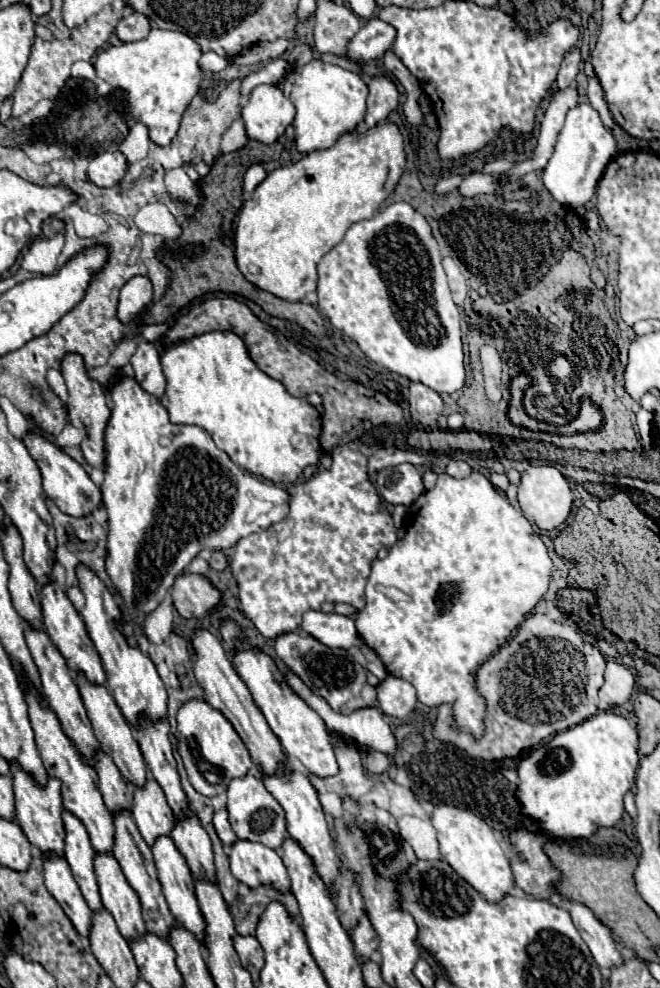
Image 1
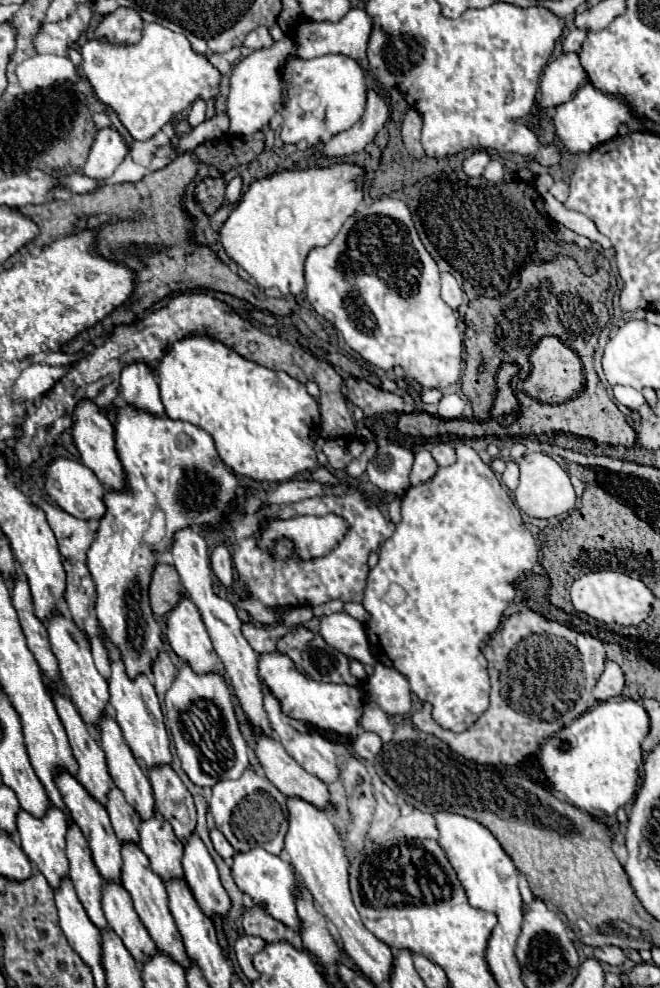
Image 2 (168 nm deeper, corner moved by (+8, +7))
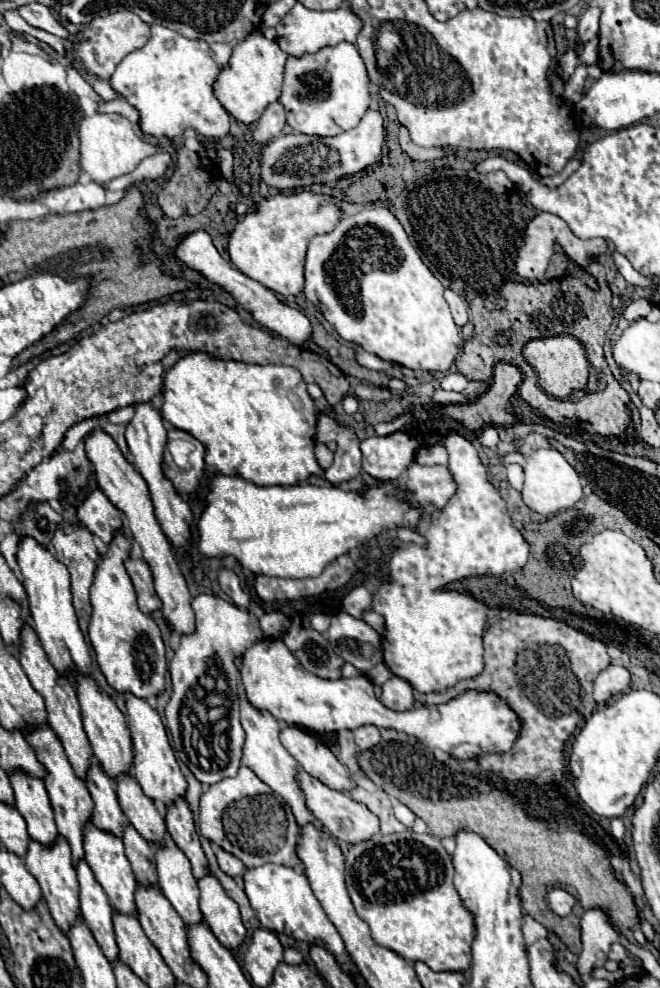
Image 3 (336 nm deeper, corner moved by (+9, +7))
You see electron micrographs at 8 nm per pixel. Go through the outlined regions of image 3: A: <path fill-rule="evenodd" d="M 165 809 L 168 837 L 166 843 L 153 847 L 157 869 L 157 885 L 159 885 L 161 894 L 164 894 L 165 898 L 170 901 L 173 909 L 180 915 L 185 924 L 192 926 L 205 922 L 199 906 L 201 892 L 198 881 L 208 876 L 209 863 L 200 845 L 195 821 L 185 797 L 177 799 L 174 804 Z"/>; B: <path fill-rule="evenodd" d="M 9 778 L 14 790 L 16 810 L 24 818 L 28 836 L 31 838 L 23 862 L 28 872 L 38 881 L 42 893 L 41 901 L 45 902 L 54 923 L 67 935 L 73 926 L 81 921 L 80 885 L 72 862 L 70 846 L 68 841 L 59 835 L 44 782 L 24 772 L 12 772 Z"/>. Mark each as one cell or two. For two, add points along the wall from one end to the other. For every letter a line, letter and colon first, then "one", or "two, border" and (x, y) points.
A: two, border (168, 835), (188, 860), (191, 873), (197, 881)
B: two, border (58, 834), (55, 840), (47, 846), (33, 839), (31, 840)

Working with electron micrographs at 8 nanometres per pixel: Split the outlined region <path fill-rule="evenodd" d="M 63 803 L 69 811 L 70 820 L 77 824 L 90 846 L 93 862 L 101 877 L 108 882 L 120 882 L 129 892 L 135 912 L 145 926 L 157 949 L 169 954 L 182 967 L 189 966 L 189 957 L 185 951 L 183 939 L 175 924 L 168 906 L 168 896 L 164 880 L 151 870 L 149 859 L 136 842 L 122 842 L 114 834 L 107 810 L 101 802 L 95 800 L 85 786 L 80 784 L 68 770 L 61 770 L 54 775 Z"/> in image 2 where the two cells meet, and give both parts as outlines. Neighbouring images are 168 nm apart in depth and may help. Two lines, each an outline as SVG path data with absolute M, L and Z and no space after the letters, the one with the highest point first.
M61 770L54 775L59 792L61 793L63 803L69 811L70 820L77 824L78 829L84 834L87 843L90 846L93 862L99 869L101 877L108 882L121 883L121 840L114 834L111 821L107 810L101 802L95 800L85 786L80 784L68 770Z
M122 842L121 843L121 883L125 890L129 892L135 912L137 912L139 919L145 926L149 936L155 942L157 949L165 954L169 954L177 964L182 967L189 966L189 957L185 951L183 939L179 933L179 929L175 924L171 911L168 906L168 896L164 885L164 880L151 870L149 859L145 856L141 847L136 842Z

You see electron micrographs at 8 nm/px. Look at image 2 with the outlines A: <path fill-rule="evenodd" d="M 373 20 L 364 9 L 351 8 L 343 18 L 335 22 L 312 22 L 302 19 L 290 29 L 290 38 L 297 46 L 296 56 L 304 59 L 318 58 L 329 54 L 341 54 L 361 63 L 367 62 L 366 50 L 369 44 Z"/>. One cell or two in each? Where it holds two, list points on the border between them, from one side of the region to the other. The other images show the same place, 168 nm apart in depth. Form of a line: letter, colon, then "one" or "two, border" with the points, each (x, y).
A: one

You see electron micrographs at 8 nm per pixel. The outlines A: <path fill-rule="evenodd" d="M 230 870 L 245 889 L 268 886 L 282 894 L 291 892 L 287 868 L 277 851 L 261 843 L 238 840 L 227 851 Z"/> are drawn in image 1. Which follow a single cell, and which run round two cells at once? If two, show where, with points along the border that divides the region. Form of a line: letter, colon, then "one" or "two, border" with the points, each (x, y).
A: one

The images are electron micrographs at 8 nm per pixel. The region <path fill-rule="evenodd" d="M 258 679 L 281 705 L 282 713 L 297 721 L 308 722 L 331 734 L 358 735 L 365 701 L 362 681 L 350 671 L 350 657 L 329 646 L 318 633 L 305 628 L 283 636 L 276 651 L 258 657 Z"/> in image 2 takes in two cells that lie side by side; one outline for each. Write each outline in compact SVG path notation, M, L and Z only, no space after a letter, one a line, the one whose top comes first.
M305 628L294 631L283 636L276 643L276 651L281 654L288 655L295 664L297 670L300 670L308 678L317 682L325 682L330 684L348 684L351 687L361 687L362 681L357 680L350 671L350 657L342 654L340 650L329 646L325 639L318 633L314 633Z
M280 651L258 657L258 679L262 687L266 687L277 698L282 713L290 718L308 722L318 730L331 731L331 734L350 735L352 738L358 735L362 704L365 701L361 687L317 682L297 670L292 659Z

